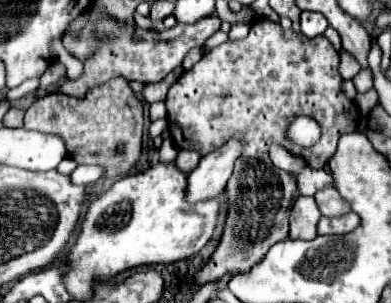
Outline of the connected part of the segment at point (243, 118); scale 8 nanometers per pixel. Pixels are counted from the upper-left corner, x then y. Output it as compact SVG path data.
M258 17L258 19L252 23L250 33L248 33L246 39L236 41L236 43L226 41L226 43L222 43L220 47L216 47L216 49L212 49L212 51L206 51L204 57L202 57L202 59L200 59L192 69L184 71L184 73L178 77L178 81L170 87L168 97L166 97L166 109L168 109L168 131L170 131L172 141L174 141L174 145L176 145L178 149L192 149L192 151L196 151L196 153L200 153L200 155L206 155L206 153L212 153L212 151L216 151L218 147L222 147L228 139L238 139L240 145L242 145L242 155L240 155L240 159L236 161L236 165L234 165L234 175L228 179L228 185L226 185L228 213L226 213L226 221L224 221L224 233L222 233L222 237L220 237L218 247L216 247L214 253L210 255L210 259L204 263L204 267L202 267L200 271L194 273L192 279L198 279L198 283L202 283L202 285L204 285L204 283L216 283L216 281L220 281L220 279L226 277L226 275L242 275L242 273L248 273L248 271L258 263L258 261L264 259L264 255L268 253L268 249L270 249L274 243L288 239L288 215L290 215L290 207L292 207L294 199L298 199L300 193L298 193L298 187L296 187L296 183L294 183L294 177L292 177L292 175L286 175L284 171L278 171L278 169L270 163L268 147L270 147L270 143L282 143L282 145L288 143L288 145L292 145L292 141L288 139L288 125L290 125L298 115L312 117L312 119L318 121L318 125L320 125L318 147L298 147L298 149L294 149L294 151L298 151L304 159L308 159L308 165L310 165L310 167L318 167L318 169L322 169L322 167L328 163L328 159L334 155L334 151L336 151L336 143L338 143L340 135L356 131L358 121L360 121L360 111L356 109L356 103L354 103L352 99L346 97L346 93L344 93L344 89L342 89L344 79L342 79L340 73L338 73L338 63L340 63L340 53L336 53L336 49L332 47L332 43L330 43L324 35L314 37L314 39L304 39L302 33L296 33L296 31L292 31L292 29L282 29L278 23L272 23L272 21L264 19L264 17Z

